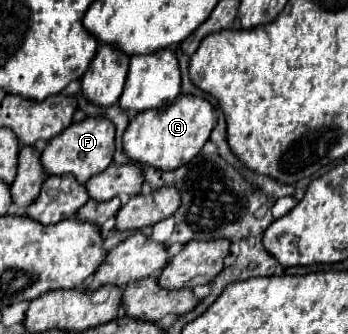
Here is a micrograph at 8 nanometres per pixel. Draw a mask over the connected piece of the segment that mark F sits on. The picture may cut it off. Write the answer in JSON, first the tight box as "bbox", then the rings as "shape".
{"bbox":[41,118,115,184],"shape":[[[85,118],[83,122],[71,124],[59,136],[47,142],[41,156],[41,164],[47,174],[53,176],[73,174],[77,182],[85,184],[91,176],[103,172],[113,162],[113,154],[115,154],[115,124],[107,118]]]}

